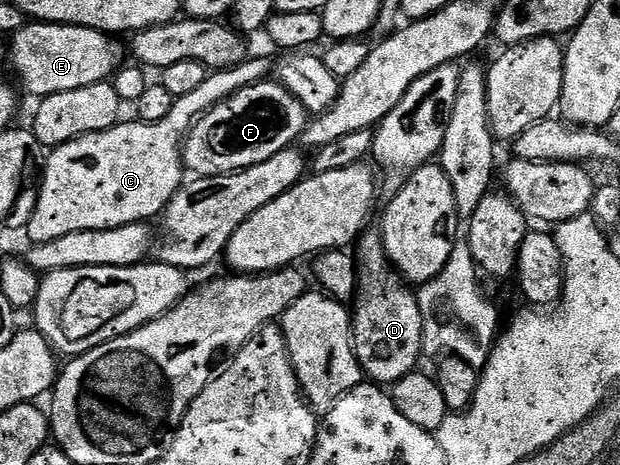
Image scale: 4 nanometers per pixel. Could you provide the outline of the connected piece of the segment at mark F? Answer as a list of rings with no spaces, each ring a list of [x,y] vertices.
[[[277,80],[257,81],[213,105],[195,120],[182,143],[182,163],[189,172],[190,169],[194,172],[195,178],[238,173],[291,148],[301,138],[307,124],[308,114],[300,99],[292,96]]]

